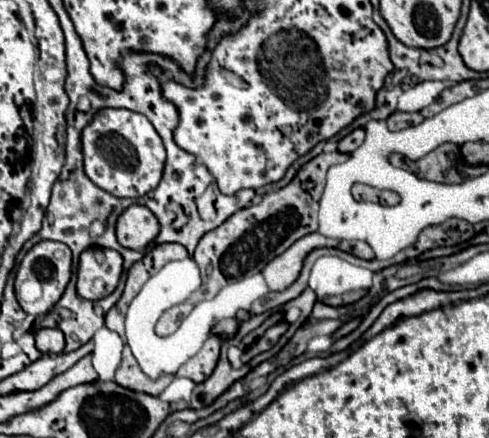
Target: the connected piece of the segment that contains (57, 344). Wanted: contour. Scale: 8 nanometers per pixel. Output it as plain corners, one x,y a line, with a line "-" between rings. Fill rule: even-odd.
39,329
35,333
35,343
43,355
57,355
65,349
65,337
59,329

